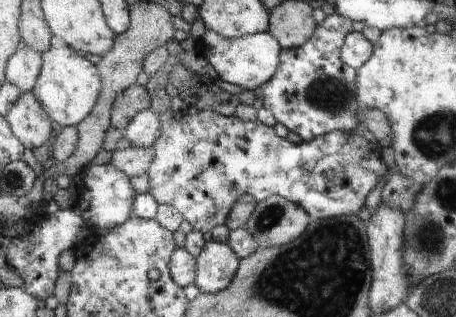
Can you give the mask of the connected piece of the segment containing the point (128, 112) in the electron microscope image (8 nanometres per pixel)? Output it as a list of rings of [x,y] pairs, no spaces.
[[[136,84],[128,87],[113,103],[113,127],[124,133],[125,127],[129,125],[136,113],[150,108],[149,102],[150,96],[145,86]]]

